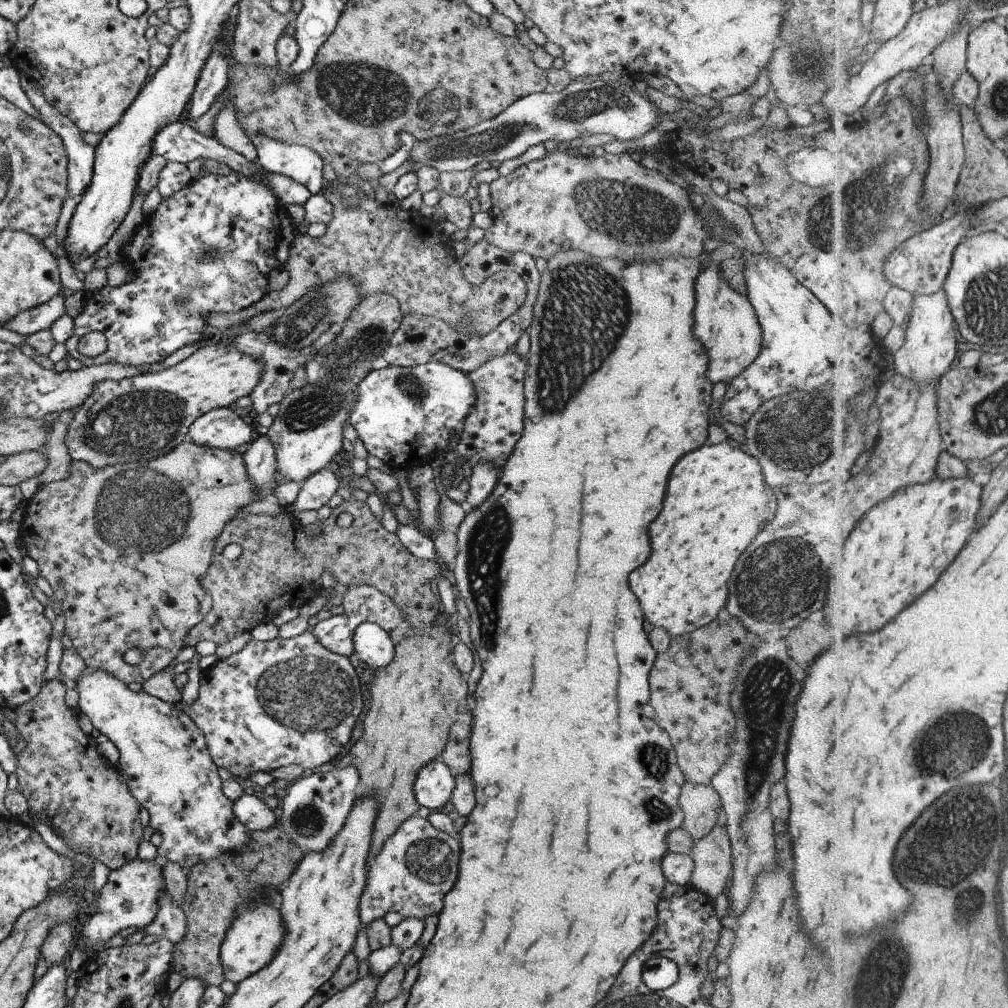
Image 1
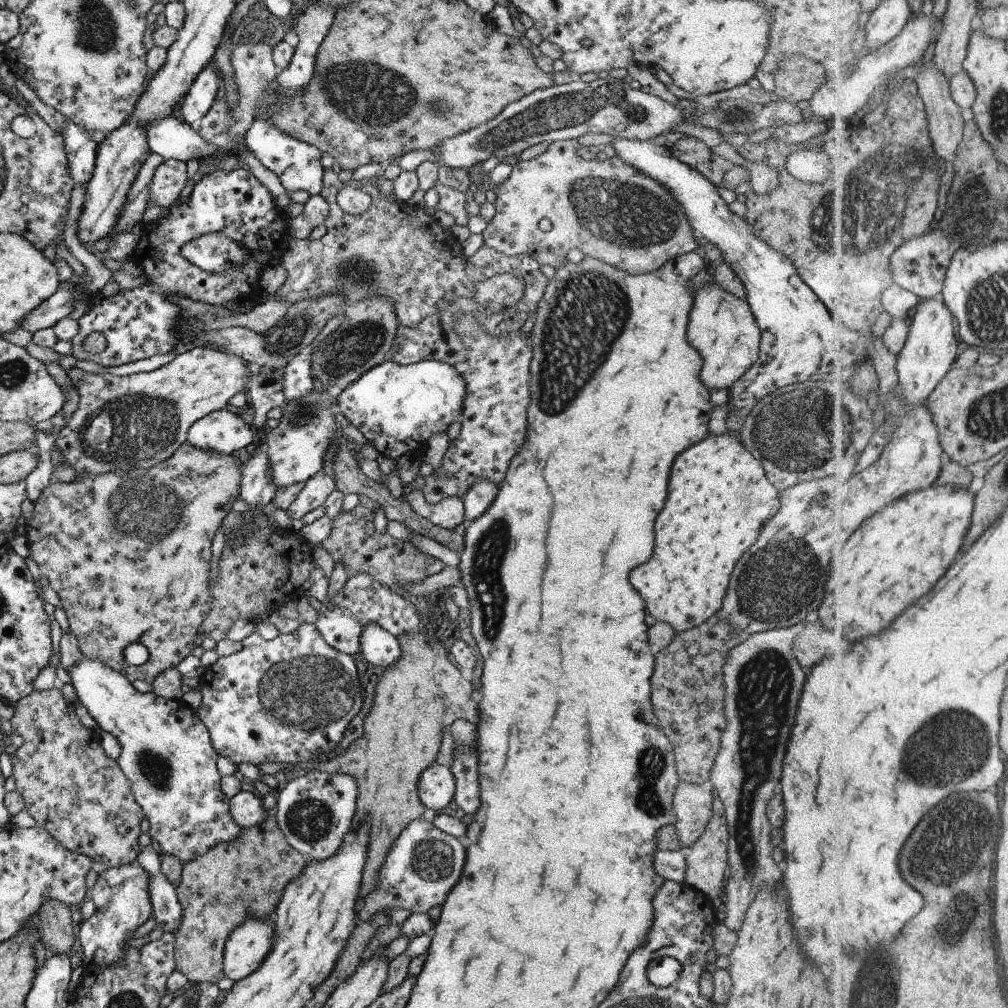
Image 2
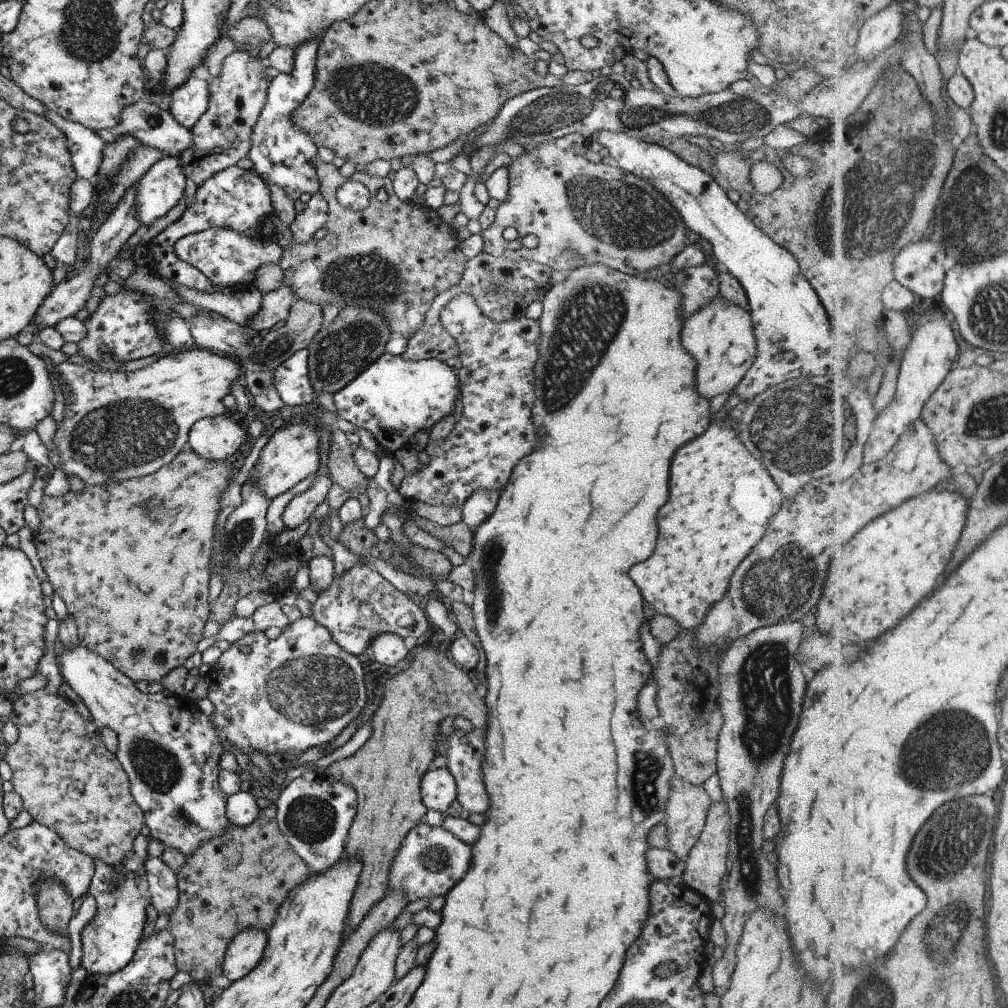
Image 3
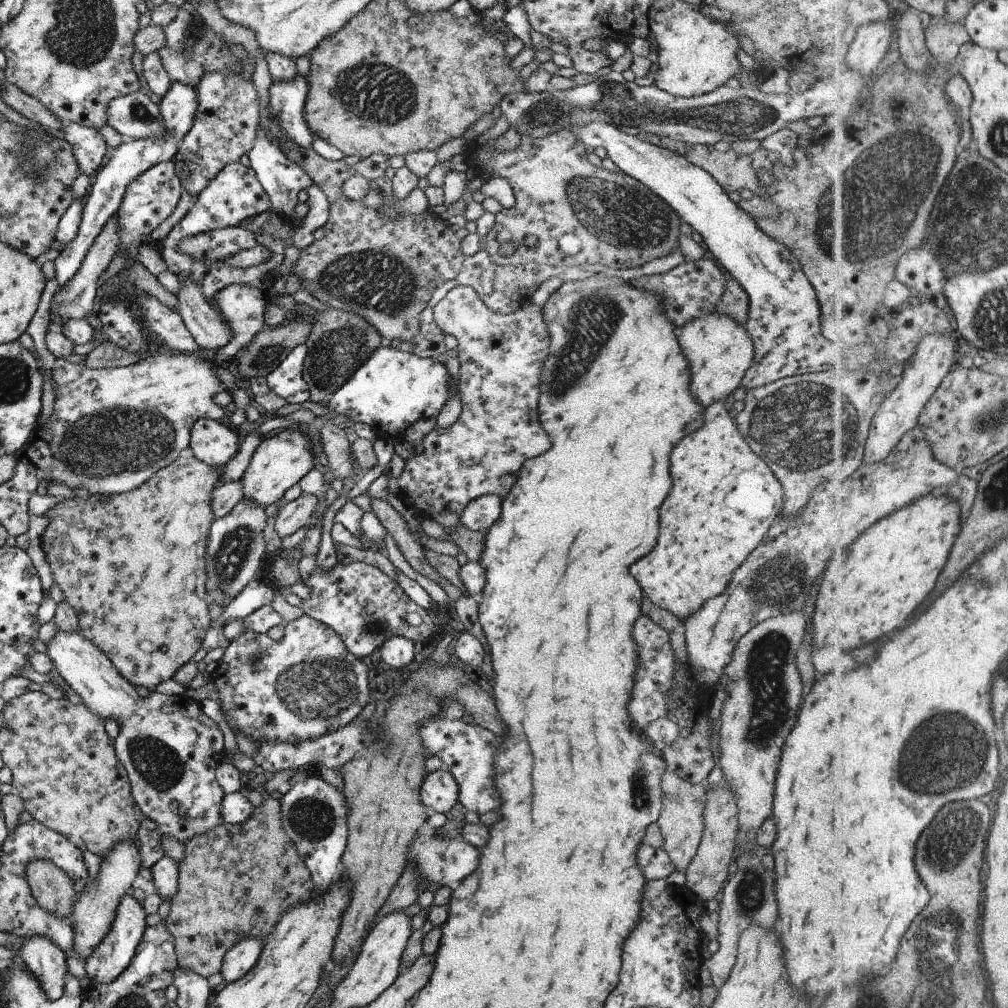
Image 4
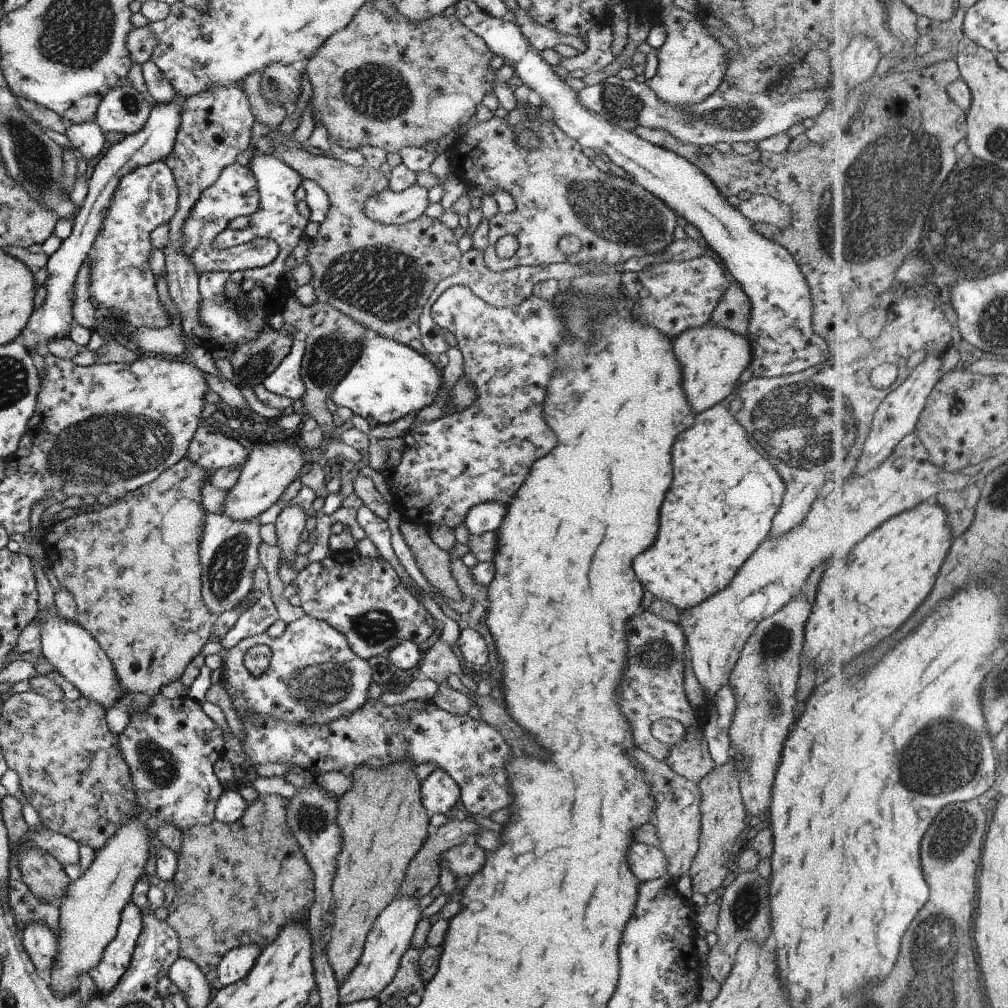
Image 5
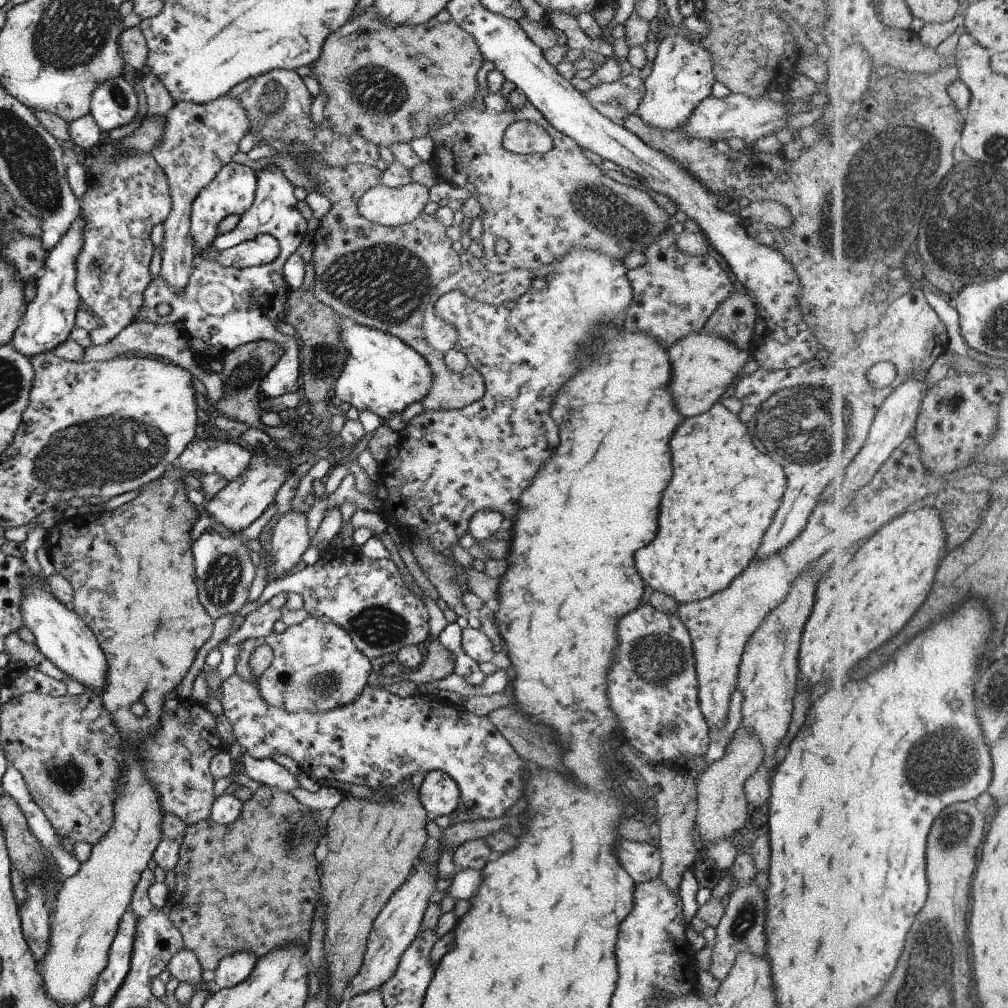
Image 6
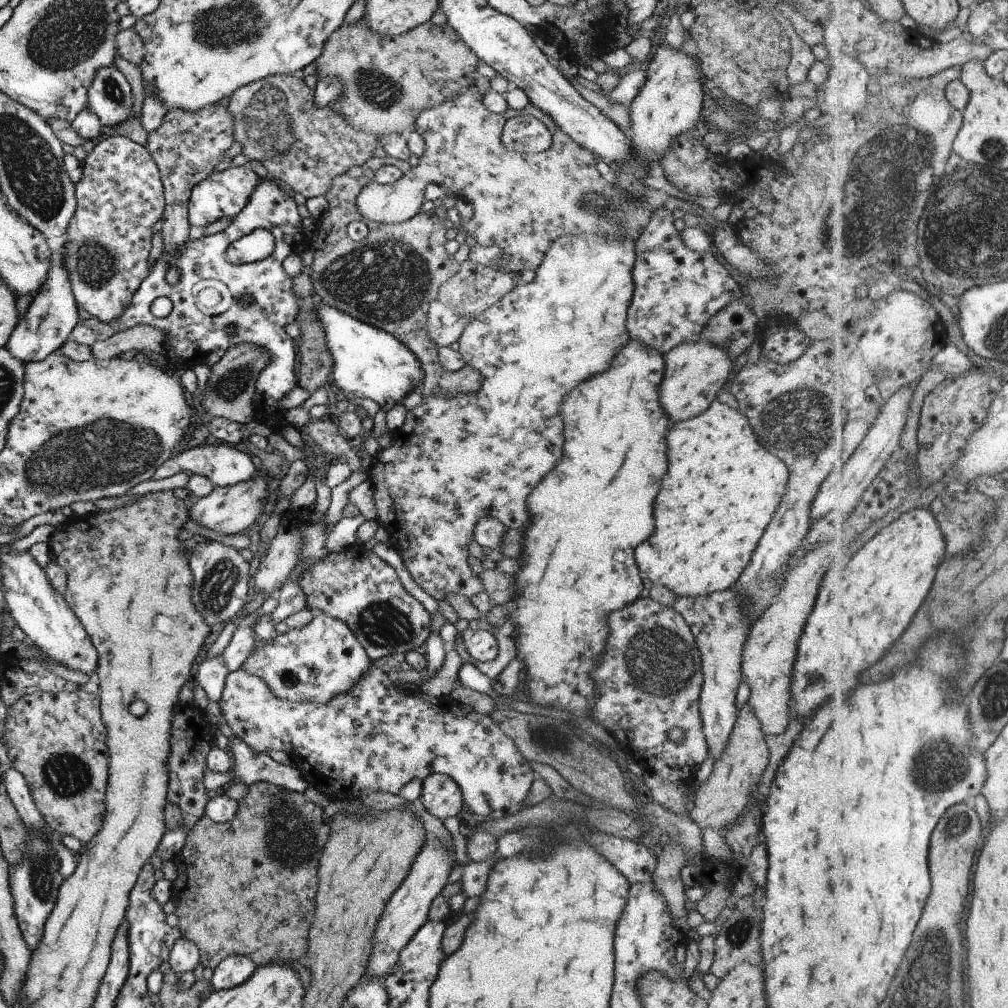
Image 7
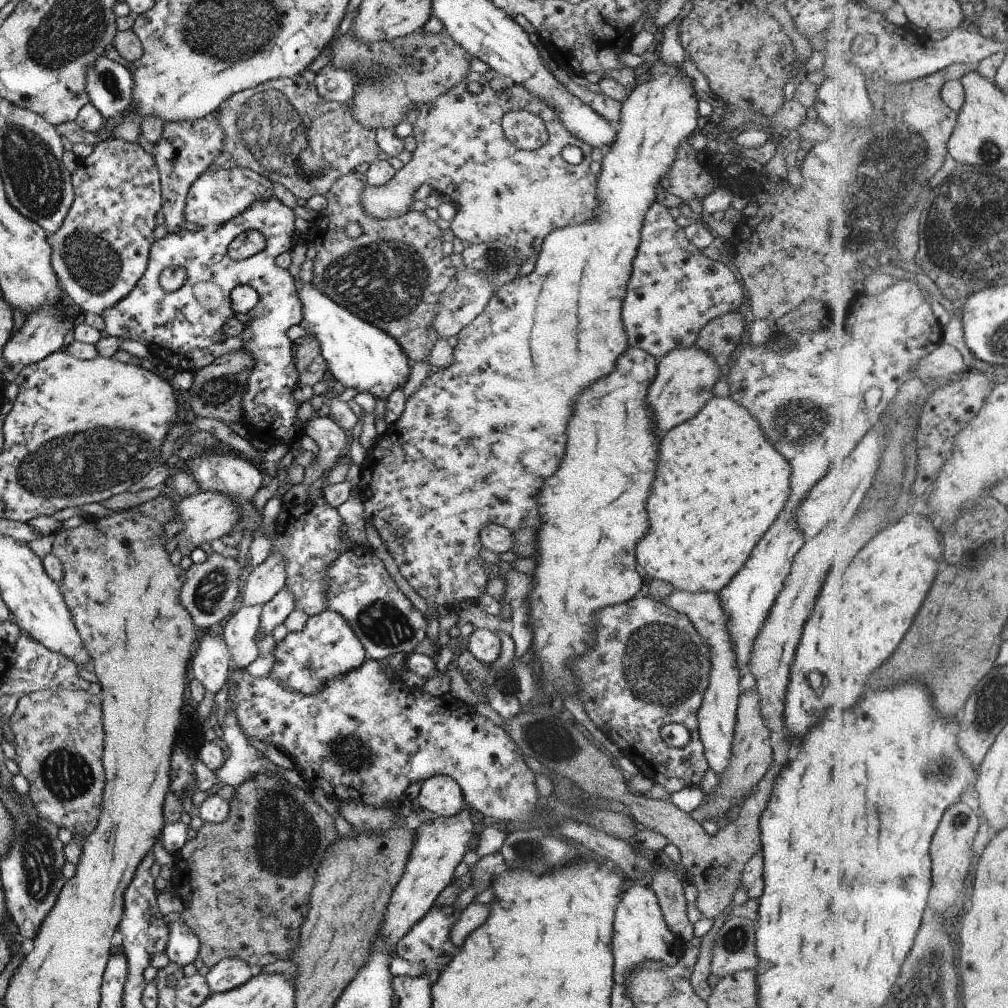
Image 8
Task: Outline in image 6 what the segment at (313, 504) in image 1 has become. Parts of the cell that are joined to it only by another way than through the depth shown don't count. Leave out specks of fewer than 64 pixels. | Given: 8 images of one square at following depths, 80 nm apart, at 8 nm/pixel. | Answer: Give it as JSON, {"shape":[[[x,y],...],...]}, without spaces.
{"shape":[[[291,509],[279,517],[272,530],[271,540],[267,544],[270,560],[270,566],[266,567],[267,581],[281,578],[284,571],[297,564],[309,547],[311,536],[304,514]]]}

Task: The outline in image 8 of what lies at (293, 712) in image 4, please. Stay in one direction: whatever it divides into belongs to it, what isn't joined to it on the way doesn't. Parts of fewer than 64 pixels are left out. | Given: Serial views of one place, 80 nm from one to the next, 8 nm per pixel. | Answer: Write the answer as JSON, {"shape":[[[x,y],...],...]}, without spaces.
{"shape":[[[327,609],[308,617],[301,630],[288,632],[281,641],[275,643],[272,653],[273,664],[268,676],[278,680],[285,688],[302,695],[318,693],[326,683],[355,670],[366,659],[362,644],[357,640],[351,627],[342,619],[342,616]]]}

